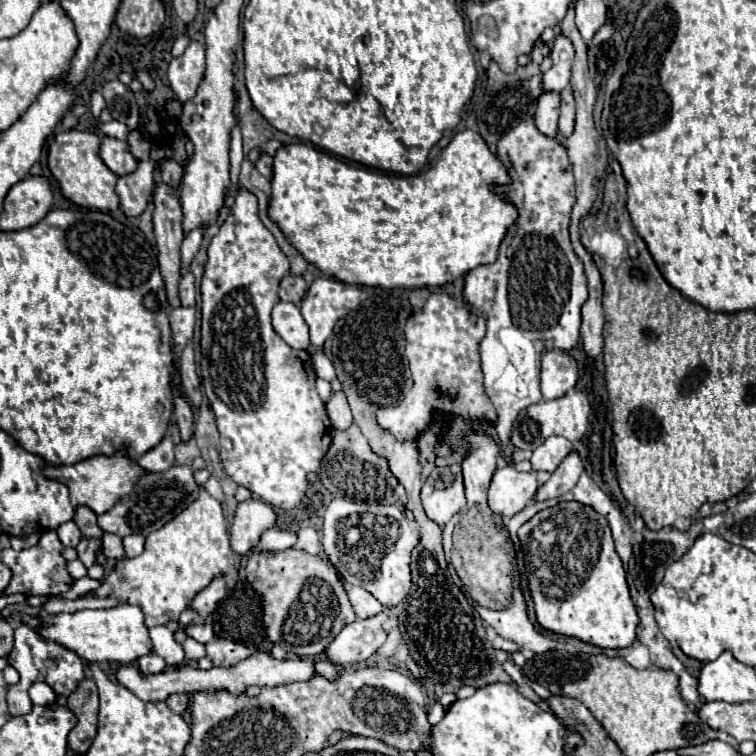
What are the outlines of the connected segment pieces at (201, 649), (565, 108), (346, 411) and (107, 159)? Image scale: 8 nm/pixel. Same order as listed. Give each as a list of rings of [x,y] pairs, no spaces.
[[[191,637],[185,641],[183,651],[185,651],[185,657],[187,657],[189,661],[197,661],[197,659],[205,657],[205,645],[199,643],[199,641],[195,641],[195,639],[191,639]]]
[[[565,89],[561,93],[561,117],[559,117],[559,133],[563,137],[569,137],[573,133],[575,125],[575,99],[571,89]]]
[[[337,391],[331,397],[331,401],[327,403],[327,415],[335,429],[347,429],[353,423],[351,409],[349,409],[349,403],[347,403],[347,397],[343,391]]]
[[[103,137],[101,143],[101,159],[103,163],[115,173],[115,175],[129,175],[137,169],[137,159],[129,151],[129,145],[125,141],[113,139],[113,137]]]

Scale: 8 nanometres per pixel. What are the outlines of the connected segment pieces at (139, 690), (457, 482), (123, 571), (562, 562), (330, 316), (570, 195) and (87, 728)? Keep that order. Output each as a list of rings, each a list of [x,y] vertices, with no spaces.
[[[257,651],[255,655],[243,659],[241,663],[233,665],[233,667],[213,667],[209,671],[203,671],[191,663],[183,663],[177,667],[167,667],[163,673],[157,675],[143,675],[137,667],[133,665],[123,665],[117,671],[117,679],[121,685],[125,685],[129,691],[133,691],[139,699],[143,701],[167,701],[169,695],[173,693],[185,693],[185,695],[193,695],[199,691],[229,691],[233,695],[245,693],[247,687],[277,687],[277,685],[289,685],[295,681],[309,681],[317,675],[315,671],[315,659],[313,657],[289,657],[283,661],[277,661],[271,653],[267,651]]]
[[[435,467],[421,489],[421,501],[427,517],[439,527],[445,527],[445,523],[465,507],[461,467]]]
[[[199,487],[199,497],[185,511],[147,535],[145,551],[139,557],[119,561],[101,581],[101,587],[89,595],[115,597],[119,603],[139,605],[147,627],[167,625],[171,619],[177,619],[179,609],[187,609],[191,599],[215,577],[227,575],[233,569],[233,549],[229,547],[223,507],[205,487]]]
[[[559,501],[557,505],[539,511],[519,529],[519,539],[525,549],[525,567],[531,597],[535,603],[537,623],[555,635],[575,637],[583,643],[601,649],[623,649],[635,641],[639,617],[629,597],[623,563],[615,551],[609,523],[595,509],[577,501]]]
[[[315,279],[301,303],[301,315],[309,325],[311,345],[309,353],[313,355],[323,347],[325,339],[333,333],[341,315],[347,315],[359,306],[363,291],[355,285],[347,285],[337,279]]]
[[[533,119],[521,121],[515,129],[511,129],[497,143],[497,159],[505,165],[511,183],[503,187],[493,187],[493,191],[507,203],[511,203],[519,217],[507,229],[499,245],[499,255],[495,263],[479,265],[465,275],[463,283],[463,299],[479,309],[487,321],[487,333],[479,343],[481,367],[485,377],[485,393],[491,399],[497,411],[497,433],[501,443],[509,443],[509,429],[517,419],[517,413],[527,405],[539,403],[539,365],[543,353],[549,349],[571,351],[579,345],[579,327],[581,327],[581,307],[587,301],[587,281],[581,269],[581,261],[573,253],[569,245],[569,213],[575,201],[575,185],[573,185],[573,167],[569,165],[565,147],[555,139],[545,137]]]
[[[83,679],[77,689],[67,697],[67,707],[75,713],[77,725],[69,733],[69,747],[75,753],[87,753],[97,735],[99,695],[93,679]]]

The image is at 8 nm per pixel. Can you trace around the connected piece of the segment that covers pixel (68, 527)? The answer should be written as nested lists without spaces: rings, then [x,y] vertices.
[[[67,521],[65,525],[61,525],[61,527],[57,529],[57,533],[59,533],[61,543],[63,543],[65,547],[77,547],[77,543],[81,541],[81,531],[79,531],[79,527],[75,525],[75,521]]]

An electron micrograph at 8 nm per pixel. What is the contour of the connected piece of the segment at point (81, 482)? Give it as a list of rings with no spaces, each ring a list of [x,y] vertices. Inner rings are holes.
[[[121,447],[111,457],[109,455],[95,455],[85,461],[79,461],[79,471],[75,469],[75,465],[59,465],[59,467],[47,465],[45,475],[63,481],[69,487],[73,507],[89,505],[97,515],[101,515],[101,513],[107,513],[109,509],[113,509],[113,505],[123,495],[127,495],[133,489],[133,485],[139,481],[139,477],[147,475],[147,471],[135,459],[131,459],[127,455],[125,447]]]

